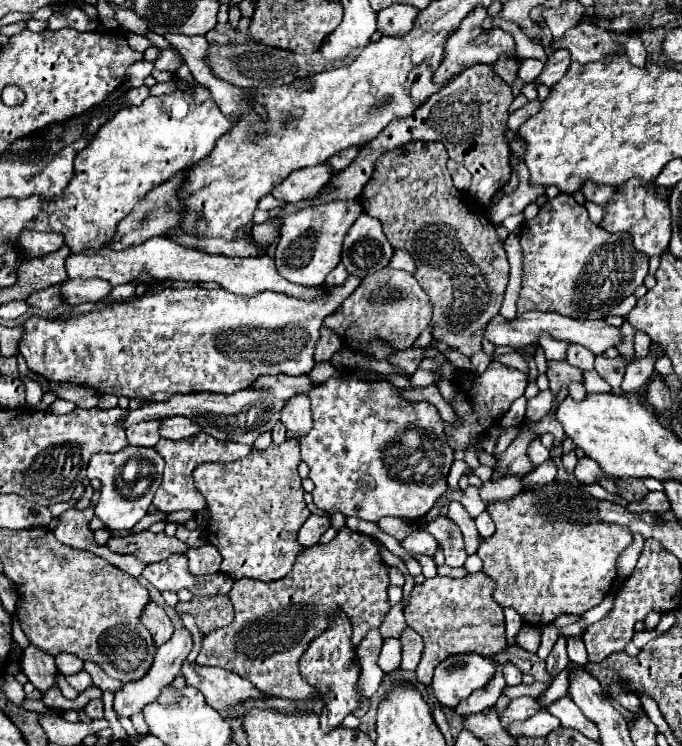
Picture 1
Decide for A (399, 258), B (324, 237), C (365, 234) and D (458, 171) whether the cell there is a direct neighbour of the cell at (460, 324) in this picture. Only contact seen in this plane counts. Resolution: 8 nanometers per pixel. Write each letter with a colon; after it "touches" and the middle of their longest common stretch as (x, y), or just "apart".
A: touches (411, 256)
B: touches (361, 205)
C: touches (381, 227)
D: touches (452, 179)

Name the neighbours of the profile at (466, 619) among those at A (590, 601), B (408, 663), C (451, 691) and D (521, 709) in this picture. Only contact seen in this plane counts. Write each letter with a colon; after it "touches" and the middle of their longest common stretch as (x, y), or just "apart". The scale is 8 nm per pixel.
A: touches (493, 589)
B: touches (422, 645)
C: touches (454, 655)
D: apart

